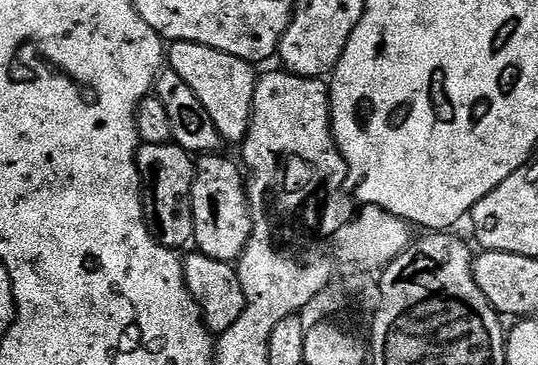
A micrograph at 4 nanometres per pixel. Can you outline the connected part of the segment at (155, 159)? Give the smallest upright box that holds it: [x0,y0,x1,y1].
[138,139,195,251]

